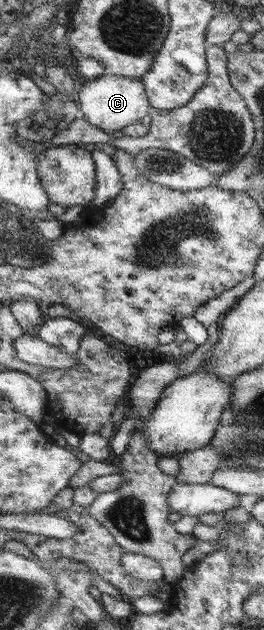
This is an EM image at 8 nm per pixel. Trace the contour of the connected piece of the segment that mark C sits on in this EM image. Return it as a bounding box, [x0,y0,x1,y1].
[77,72,154,134]

